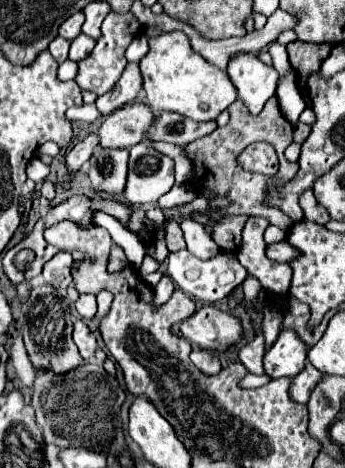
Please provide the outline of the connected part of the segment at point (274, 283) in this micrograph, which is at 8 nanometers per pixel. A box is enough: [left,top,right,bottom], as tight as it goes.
[238,218,292,294]

